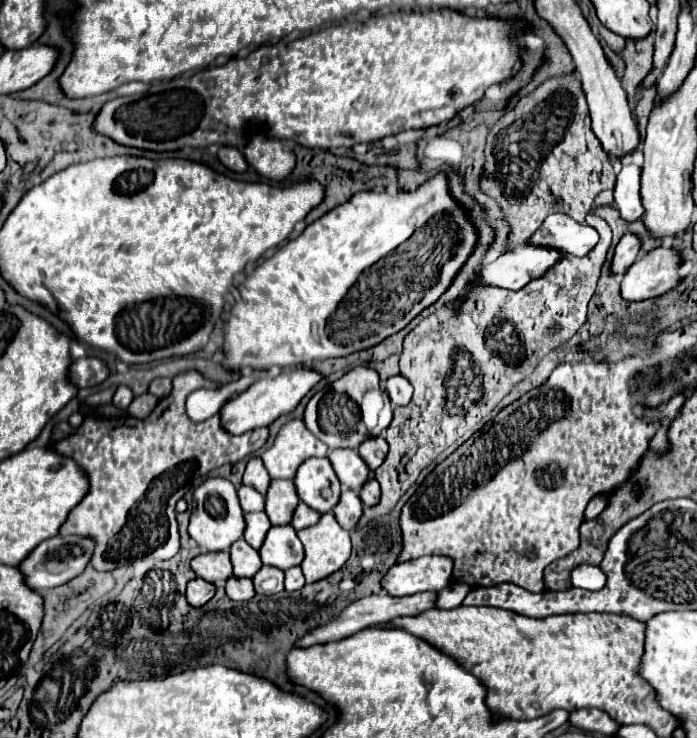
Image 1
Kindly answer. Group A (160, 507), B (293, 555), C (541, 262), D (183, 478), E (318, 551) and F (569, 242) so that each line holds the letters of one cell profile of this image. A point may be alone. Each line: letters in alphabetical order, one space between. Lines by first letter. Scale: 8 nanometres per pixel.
A D
B
C
E
F

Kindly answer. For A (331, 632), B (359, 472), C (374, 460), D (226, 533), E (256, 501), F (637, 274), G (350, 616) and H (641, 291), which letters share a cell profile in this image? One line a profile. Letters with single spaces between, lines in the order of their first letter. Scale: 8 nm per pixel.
A G
B
C
D
E
F H

